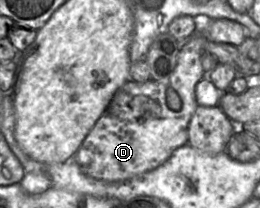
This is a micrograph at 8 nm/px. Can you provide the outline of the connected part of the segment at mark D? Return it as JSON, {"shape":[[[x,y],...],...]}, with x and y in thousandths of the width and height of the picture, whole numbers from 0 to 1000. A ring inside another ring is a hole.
{"shape":[[[750,154],[700,207],[677,317],[642,385],[573,380],[538,399],[496,380],[442,442],[408,529],[288,740],[288,769],[327,841],[408,875],[496,865],[612,803],[681,712],[719,692],[723,591],[762,510],[754,409],[800,361],[773,313],[773,269],[788,250],[785,188],[777,159]]]}

